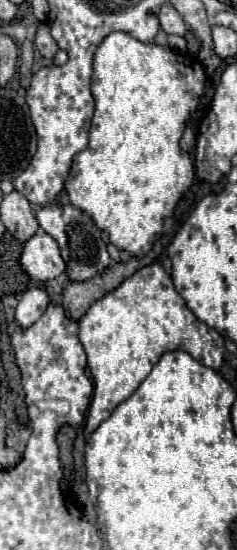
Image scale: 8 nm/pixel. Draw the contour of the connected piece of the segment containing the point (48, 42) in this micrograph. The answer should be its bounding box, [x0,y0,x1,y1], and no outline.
[34,23,58,59]

